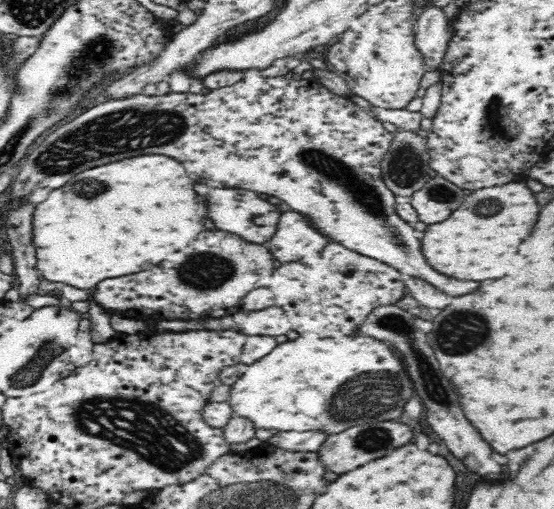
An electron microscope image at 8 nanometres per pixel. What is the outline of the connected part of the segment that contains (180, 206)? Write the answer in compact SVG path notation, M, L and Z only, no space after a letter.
M143 155L77 173L65 187L55 189L33 213L33 245L37 247L37 269L47 281L61 281L89 291L103 279L145 271L169 253L179 251L201 233L207 217L205 197L197 195L183 165L165 155Z

